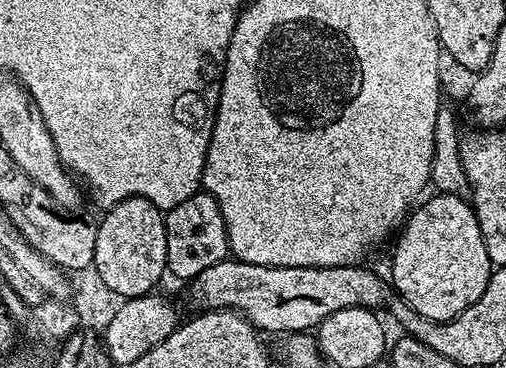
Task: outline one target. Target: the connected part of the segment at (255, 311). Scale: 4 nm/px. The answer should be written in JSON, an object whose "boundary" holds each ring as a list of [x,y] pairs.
{"boundary":[[[229,257],[202,269],[198,277],[188,284],[188,295],[200,311],[236,311],[252,322],[252,326],[261,333],[267,331],[284,331],[283,333],[308,333],[319,327],[326,317],[338,313],[338,309],[358,309],[371,307],[380,309],[388,299],[390,287],[380,275],[375,275],[365,265],[350,267],[271,267],[270,265],[250,265],[246,261]]]}

